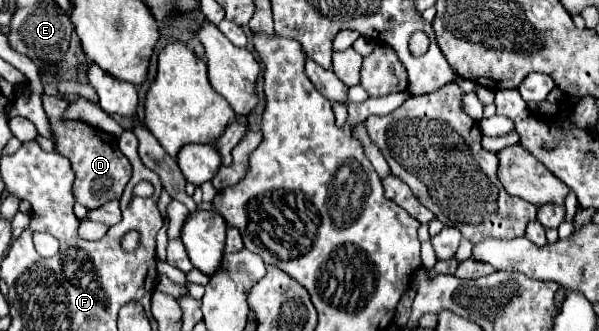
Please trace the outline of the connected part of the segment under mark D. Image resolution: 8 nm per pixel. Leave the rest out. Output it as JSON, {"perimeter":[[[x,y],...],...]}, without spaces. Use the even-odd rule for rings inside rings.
{"perimeter":[[[43,94],[41,100],[43,100],[43,110],[49,118],[55,152],[69,158],[69,162],[71,162],[71,170],[75,174],[75,182],[73,182],[75,202],[93,210],[111,200],[119,200],[121,192],[125,190],[127,182],[131,180],[133,168],[131,168],[131,162],[127,160],[127,156],[119,150],[117,138],[99,128],[93,128],[87,122],[63,120],[63,112],[69,106],[67,100],[63,100],[59,96],[47,96],[47,94]]]}

